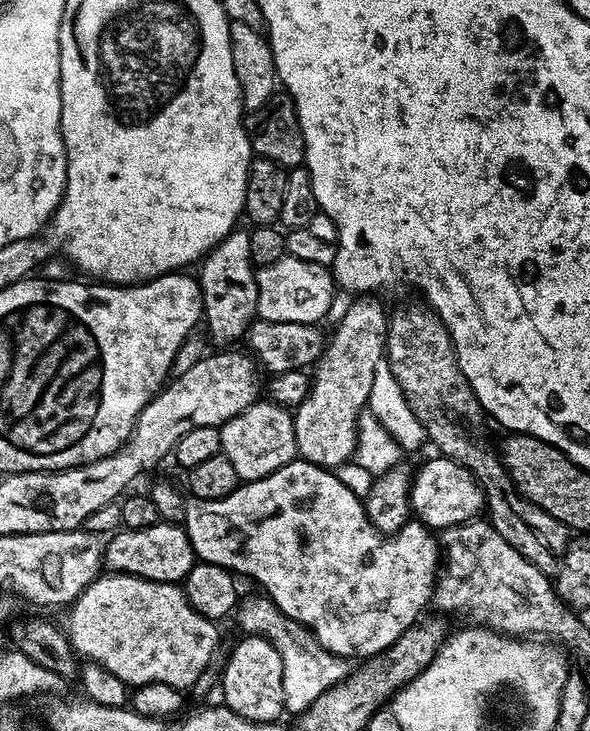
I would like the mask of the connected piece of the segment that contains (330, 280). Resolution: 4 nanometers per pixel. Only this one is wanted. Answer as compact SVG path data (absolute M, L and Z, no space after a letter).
M287 254L278 262L257 267L256 285L256 315L270 322L316 324L327 317L334 295L334 277L325 265L302 262Z

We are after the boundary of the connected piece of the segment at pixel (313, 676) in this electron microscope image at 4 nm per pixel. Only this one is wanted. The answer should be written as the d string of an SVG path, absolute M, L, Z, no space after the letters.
M257 594L257 596L239 597L234 609L234 621L241 628L244 636L261 636L266 638L278 650L278 658L282 658L282 694L284 706L289 713L299 714L313 704L319 696L339 684L346 675L345 661L324 649L312 631L282 614L278 606L270 597Z

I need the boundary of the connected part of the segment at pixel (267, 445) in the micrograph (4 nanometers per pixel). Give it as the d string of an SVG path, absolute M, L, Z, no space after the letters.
M260 398L256 403L246 406L242 414L220 425L221 453L230 458L230 463L234 465L234 470L238 470L241 481L261 480L297 459L292 417L293 413L288 408L273 403L268 398Z

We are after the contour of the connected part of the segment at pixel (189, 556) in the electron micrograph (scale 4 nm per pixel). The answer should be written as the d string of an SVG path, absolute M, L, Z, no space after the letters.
M161 522L154 526L146 526L142 530L124 528L109 540L112 541L107 541L106 544L106 564L114 572L125 572L154 582L180 584L198 563L187 527L179 524Z

